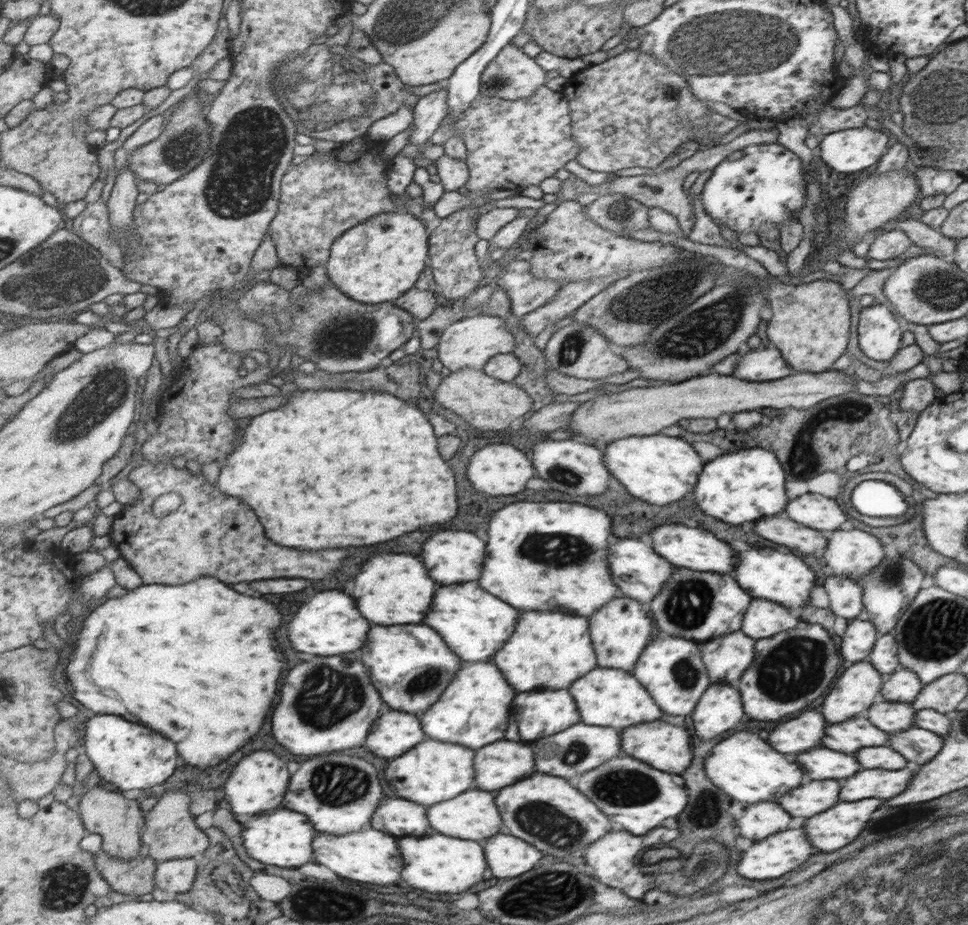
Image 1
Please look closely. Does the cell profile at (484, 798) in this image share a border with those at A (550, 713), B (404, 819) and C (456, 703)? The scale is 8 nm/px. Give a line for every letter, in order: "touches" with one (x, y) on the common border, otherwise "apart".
A: apart
B: touches (429, 820)
C: apart

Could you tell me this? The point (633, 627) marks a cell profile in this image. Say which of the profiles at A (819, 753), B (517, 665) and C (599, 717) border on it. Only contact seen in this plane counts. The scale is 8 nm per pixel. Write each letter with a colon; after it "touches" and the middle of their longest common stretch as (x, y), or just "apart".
A: apart
B: touches (591, 641)
C: touches (612, 667)

